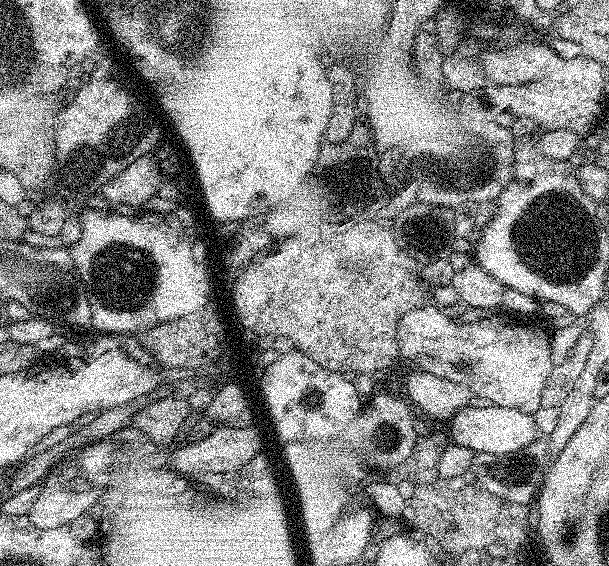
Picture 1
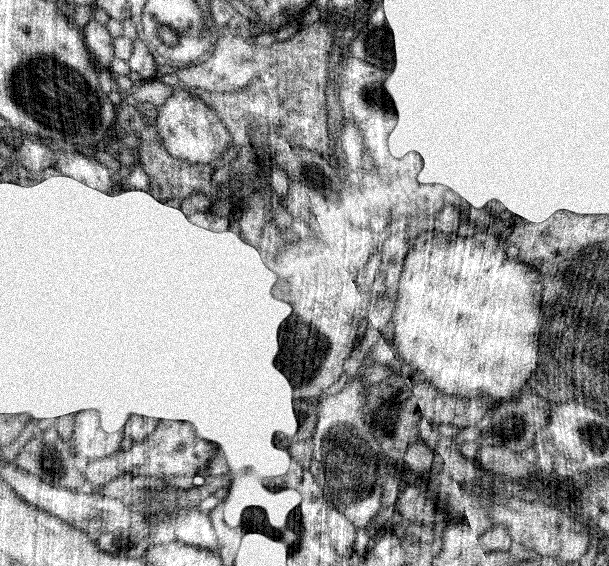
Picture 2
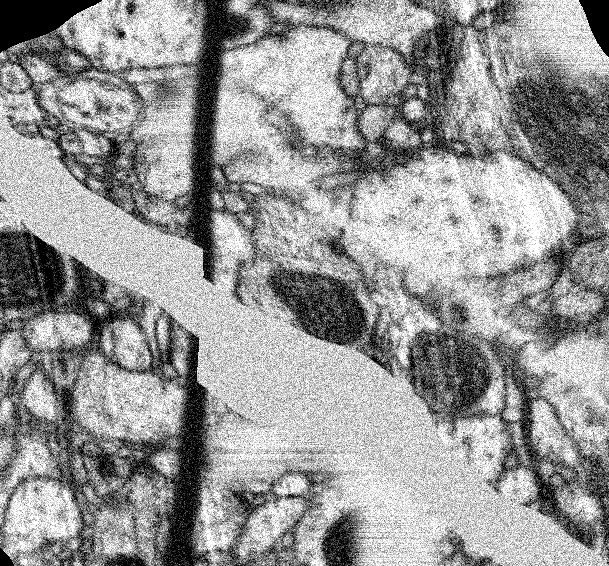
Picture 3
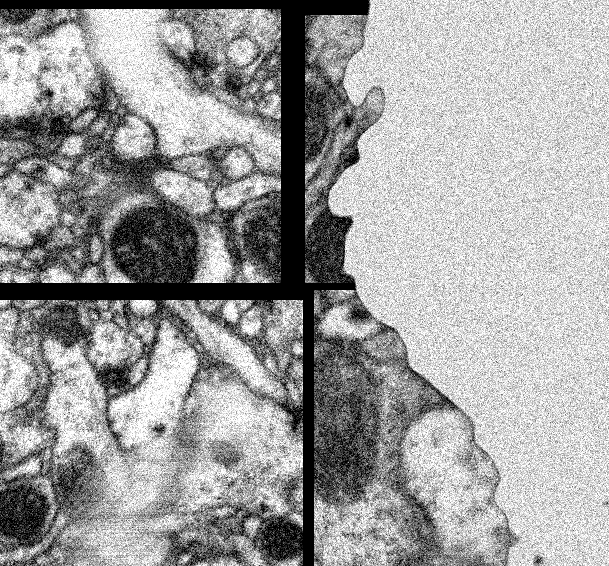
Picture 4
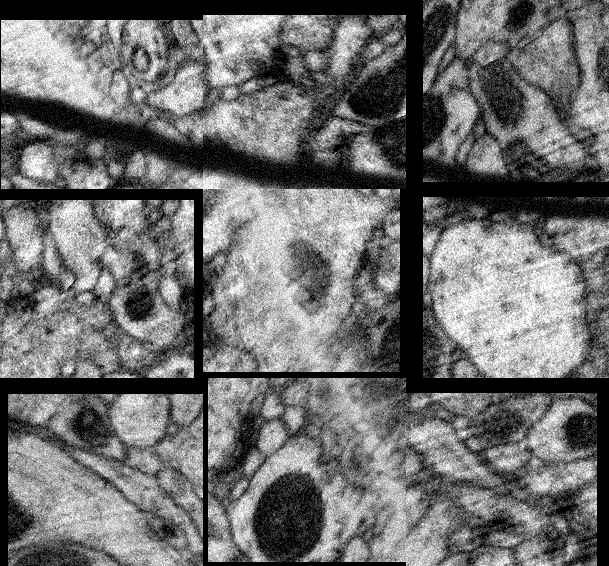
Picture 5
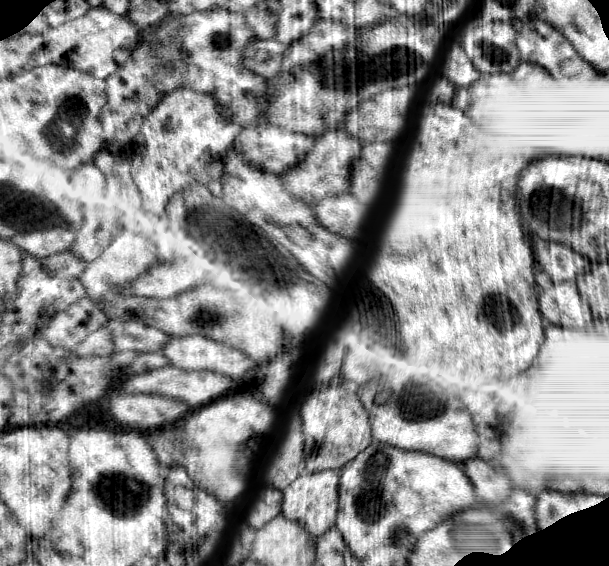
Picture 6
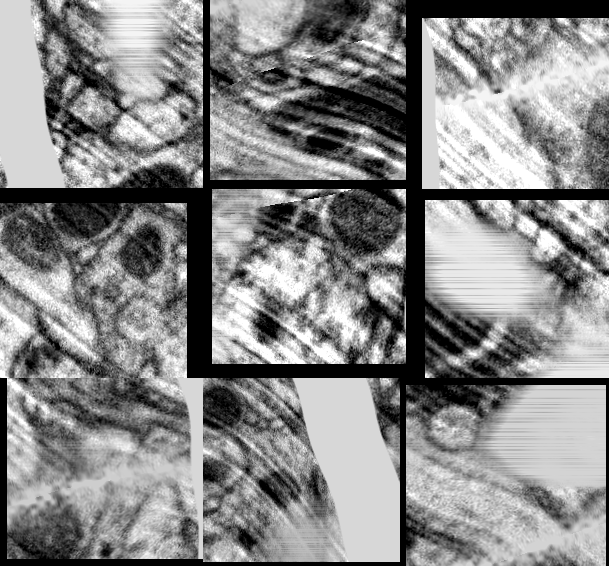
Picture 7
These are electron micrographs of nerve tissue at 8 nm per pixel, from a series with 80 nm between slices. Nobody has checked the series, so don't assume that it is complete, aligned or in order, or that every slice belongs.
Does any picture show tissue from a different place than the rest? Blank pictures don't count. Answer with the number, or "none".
6

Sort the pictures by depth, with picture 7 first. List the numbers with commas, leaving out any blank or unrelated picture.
7, 4, 3, 2, 5, 1

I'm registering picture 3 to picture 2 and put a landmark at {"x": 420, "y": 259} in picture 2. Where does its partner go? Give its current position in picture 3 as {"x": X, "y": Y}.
{"x": 369, "y": 201}

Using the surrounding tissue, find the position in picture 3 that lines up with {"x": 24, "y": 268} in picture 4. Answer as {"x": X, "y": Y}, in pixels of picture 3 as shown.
{"x": 123, "y": 133}

